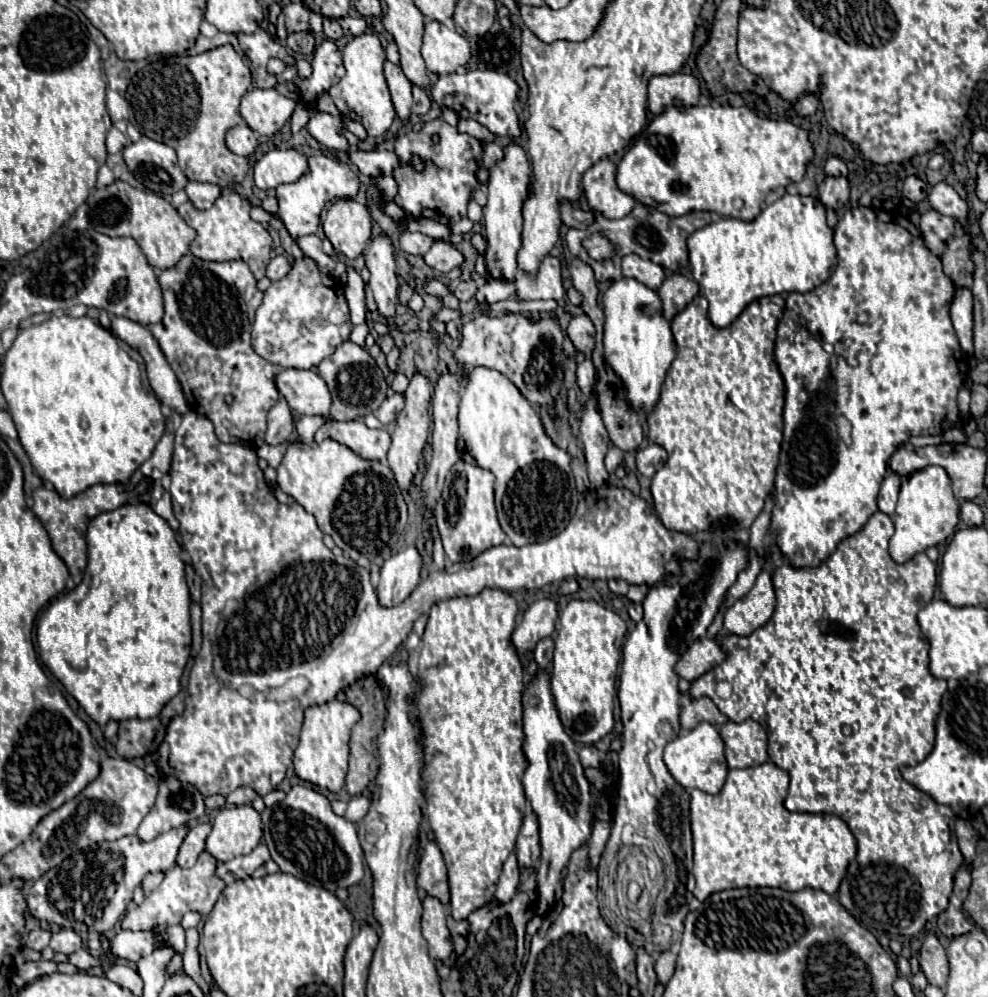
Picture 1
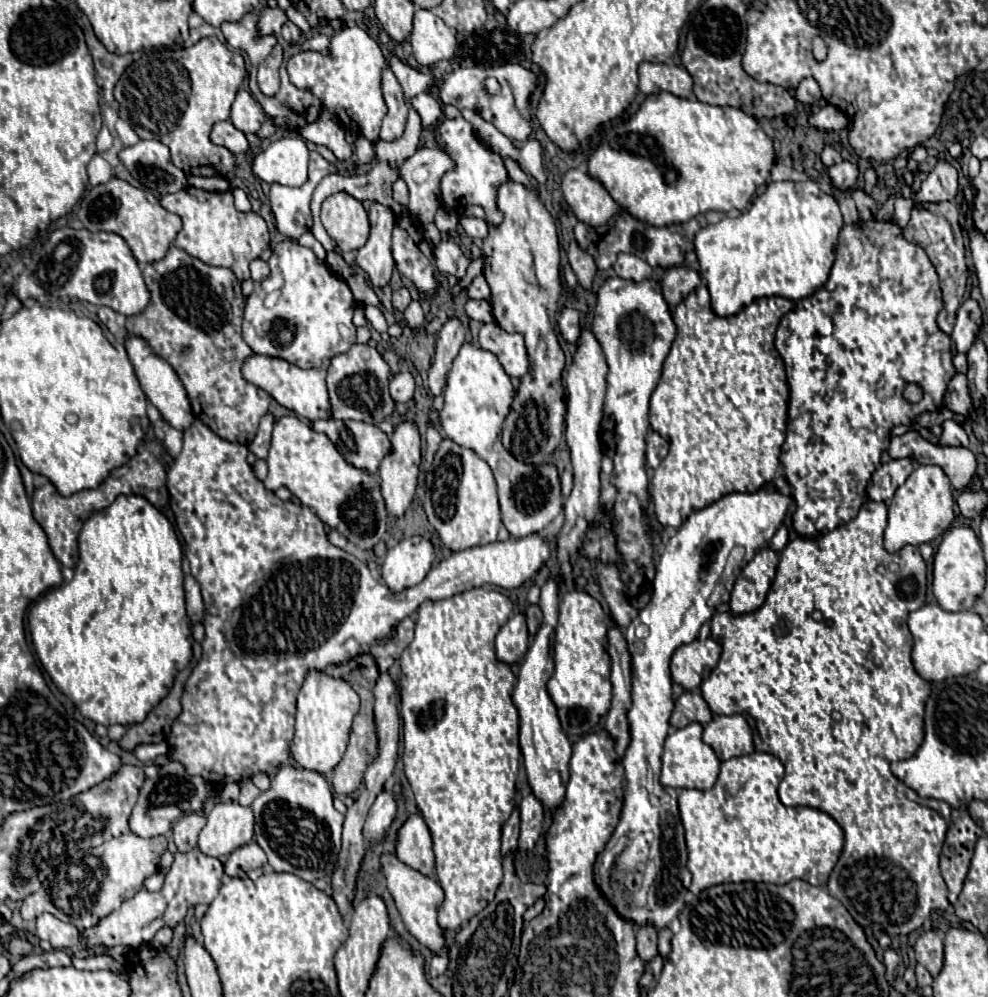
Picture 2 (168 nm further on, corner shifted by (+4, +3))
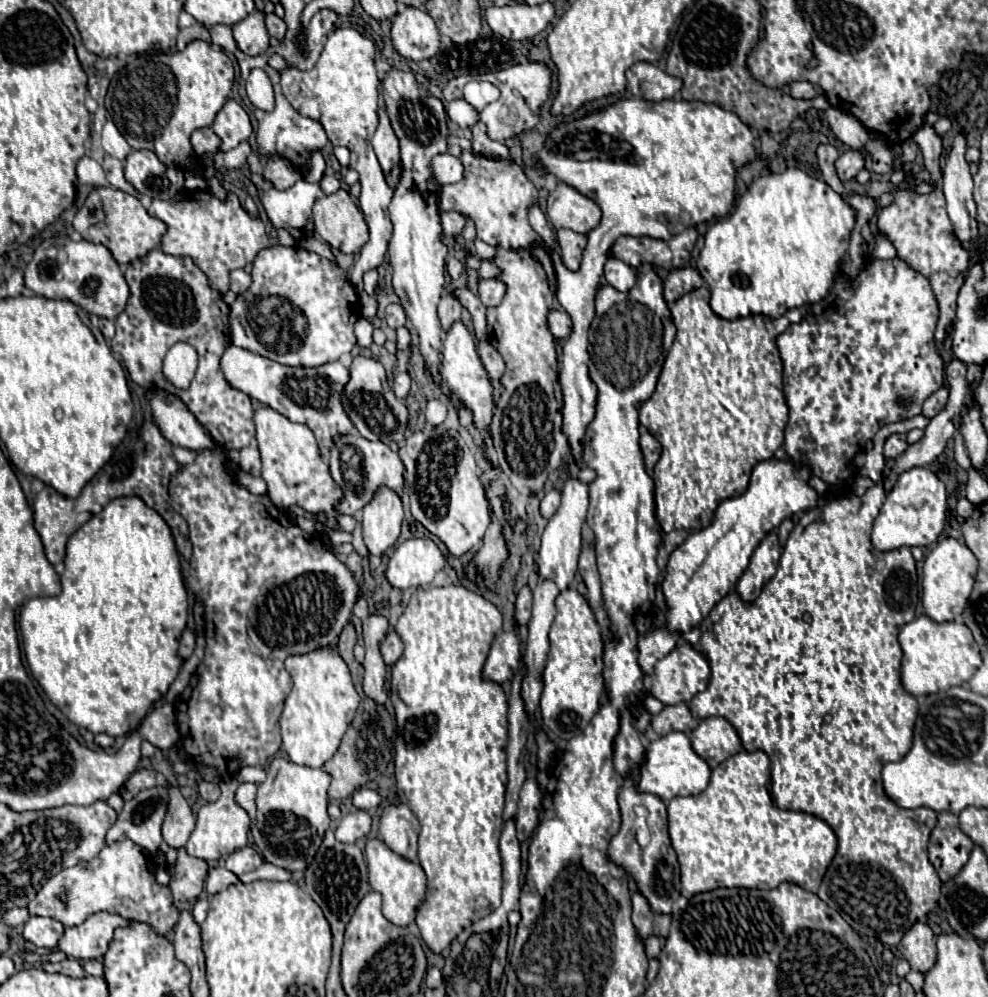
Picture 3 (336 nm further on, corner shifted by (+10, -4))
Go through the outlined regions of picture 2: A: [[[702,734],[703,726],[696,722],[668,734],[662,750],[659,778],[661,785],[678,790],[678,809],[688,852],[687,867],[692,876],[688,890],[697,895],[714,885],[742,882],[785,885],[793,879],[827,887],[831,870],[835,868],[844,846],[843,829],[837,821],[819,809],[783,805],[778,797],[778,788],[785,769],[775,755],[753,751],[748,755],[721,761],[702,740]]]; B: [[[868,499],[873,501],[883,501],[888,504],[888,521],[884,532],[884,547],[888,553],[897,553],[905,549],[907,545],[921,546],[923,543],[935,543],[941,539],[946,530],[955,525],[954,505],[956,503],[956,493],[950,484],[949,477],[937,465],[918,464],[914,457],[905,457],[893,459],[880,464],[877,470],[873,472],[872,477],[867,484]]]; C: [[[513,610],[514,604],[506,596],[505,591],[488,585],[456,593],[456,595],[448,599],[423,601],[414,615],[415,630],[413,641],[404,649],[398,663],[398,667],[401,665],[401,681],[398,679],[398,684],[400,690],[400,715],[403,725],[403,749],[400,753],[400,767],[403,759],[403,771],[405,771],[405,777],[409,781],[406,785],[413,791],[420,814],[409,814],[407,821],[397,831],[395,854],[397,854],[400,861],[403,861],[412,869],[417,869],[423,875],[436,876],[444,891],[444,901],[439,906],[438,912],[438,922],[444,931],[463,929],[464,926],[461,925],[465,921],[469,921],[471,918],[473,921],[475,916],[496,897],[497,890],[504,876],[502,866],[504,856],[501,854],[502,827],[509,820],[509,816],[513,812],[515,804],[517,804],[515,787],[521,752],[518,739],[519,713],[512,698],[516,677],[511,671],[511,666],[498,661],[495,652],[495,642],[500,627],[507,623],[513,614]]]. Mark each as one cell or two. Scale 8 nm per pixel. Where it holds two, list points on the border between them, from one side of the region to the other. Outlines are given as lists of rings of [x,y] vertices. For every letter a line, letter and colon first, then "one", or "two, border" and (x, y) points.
A: two, border (722, 761), (719, 764), (716, 780), (709, 788), (681, 788), (678, 790)
B: two, border (918, 464), (900, 484), (886, 502)
C: two, border (420, 813), (431, 837), (431, 848), (434, 857), (433, 874)

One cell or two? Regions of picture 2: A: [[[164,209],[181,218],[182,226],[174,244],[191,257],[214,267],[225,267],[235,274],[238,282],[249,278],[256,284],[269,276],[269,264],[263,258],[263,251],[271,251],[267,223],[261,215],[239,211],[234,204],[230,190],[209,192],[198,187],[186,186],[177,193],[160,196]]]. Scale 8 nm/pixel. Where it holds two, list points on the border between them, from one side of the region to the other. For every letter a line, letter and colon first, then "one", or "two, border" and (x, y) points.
A: two, border (262, 257), (257, 257), (248, 266), (250, 277)

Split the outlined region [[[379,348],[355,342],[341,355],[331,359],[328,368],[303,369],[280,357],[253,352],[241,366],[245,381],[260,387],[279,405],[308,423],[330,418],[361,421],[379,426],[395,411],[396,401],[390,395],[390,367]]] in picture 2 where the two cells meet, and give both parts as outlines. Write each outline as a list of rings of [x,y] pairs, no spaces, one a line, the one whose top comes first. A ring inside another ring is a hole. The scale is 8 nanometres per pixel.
[[[355,342],[341,355],[331,359],[326,368],[326,386],[330,397],[332,418],[343,421],[361,421],[379,426],[395,411],[396,401],[390,395],[390,367],[387,365],[379,348]]]
[[[253,352],[241,366],[245,381],[260,387],[279,405],[287,408],[294,416],[305,419],[308,423],[329,420],[330,397],[326,386],[326,368],[303,369],[292,365],[280,357],[268,357]]]

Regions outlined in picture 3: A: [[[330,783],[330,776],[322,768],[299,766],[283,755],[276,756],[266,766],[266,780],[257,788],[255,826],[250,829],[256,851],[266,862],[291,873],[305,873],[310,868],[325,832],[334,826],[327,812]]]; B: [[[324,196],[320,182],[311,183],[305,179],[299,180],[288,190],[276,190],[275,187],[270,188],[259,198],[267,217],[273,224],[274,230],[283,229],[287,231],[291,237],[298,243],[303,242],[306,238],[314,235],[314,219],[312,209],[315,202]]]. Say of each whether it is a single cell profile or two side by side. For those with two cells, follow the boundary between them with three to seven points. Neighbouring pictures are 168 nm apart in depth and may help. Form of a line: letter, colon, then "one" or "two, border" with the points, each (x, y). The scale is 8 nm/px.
A: one
B: one

